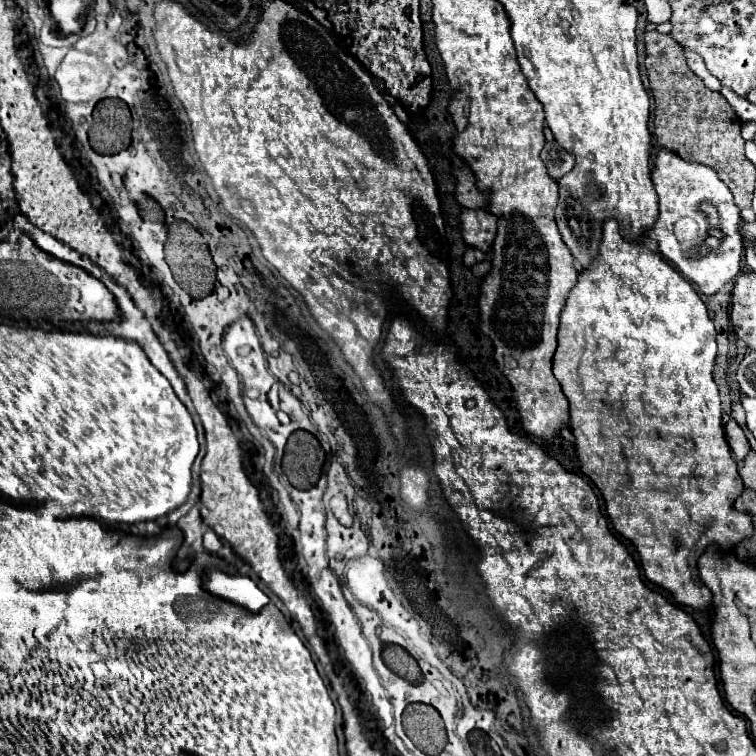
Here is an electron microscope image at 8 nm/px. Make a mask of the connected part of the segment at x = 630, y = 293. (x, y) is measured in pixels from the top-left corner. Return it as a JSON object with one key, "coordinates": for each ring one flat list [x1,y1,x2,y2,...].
{"coordinates":[[607,221,603,225,603,243,601,243,601,253,597,261,579,273,579,281,575,289,567,297,567,305,561,311,561,325,559,325,559,347,553,357,553,373,559,379,563,393,569,401,569,429,575,437,575,455,581,465,581,473,587,475,597,489,601,491,605,505,607,505,607,515,615,527,617,533,627,537,639,551,641,565,645,569,645,577,667,589,675,601,681,605,693,607,693,609,711,609,711,591,703,585,697,569,699,557,707,551,709,545,717,545,723,549,723,553,733,551,737,543,753,535,753,521,751,513,741,513,733,507,735,499,743,491,743,481,737,471,737,461,731,455,731,449,727,445,725,433,723,433,723,421,721,421,721,401,719,401,719,391,713,381,713,367,715,367,715,355,717,355,717,343,715,343,715,327,713,321,709,319,707,307,701,301,701,297,695,293,695,289,689,285,687,279,683,279,673,267,669,267,657,253,649,251,645,245,633,245,627,243,619,235,619,225,617,221]]}

